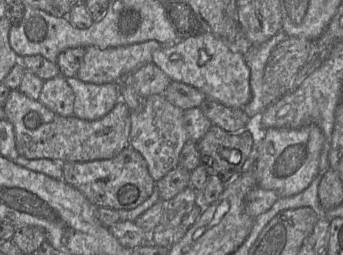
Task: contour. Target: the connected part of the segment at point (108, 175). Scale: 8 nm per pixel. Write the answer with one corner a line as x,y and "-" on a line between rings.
131,146
111,159
62,163
63,180
79,190
95,206
113,210
132,210
145,202
156,189
144,158

